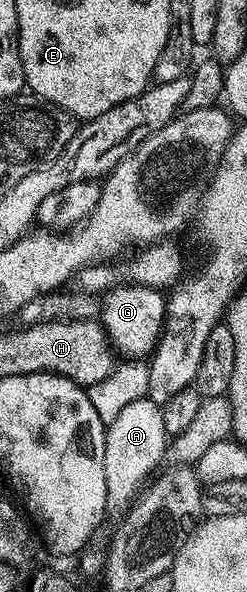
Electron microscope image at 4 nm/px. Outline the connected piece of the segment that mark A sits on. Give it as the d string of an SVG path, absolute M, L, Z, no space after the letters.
M148 396L128 404L120 415L107 425L105 431L106 518L112 520L111 523L117 524L126 517L139 488L155 473L154 468L162 456L165 457L168 450L168 435L164 428L161 405Z

